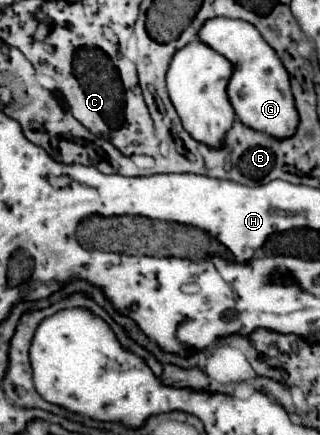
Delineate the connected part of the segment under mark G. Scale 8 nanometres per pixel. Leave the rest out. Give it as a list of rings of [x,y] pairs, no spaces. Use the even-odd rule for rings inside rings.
[[[210,18],[198,30],[198,38],[228,58],[234,66],[226,90],[236,116],[244,124],[258,128],[258,132],[270,132],[270,136],[290,136],[290,132],[298,128],[298,112],[294,112],[290,78],[286,76],[286,70],[274,50],[262,40],[260,32],[252,24],[234,18]]]

